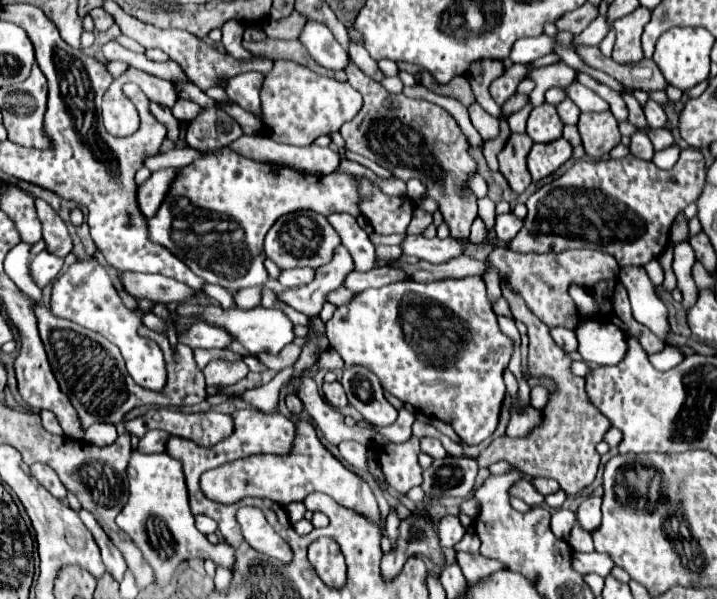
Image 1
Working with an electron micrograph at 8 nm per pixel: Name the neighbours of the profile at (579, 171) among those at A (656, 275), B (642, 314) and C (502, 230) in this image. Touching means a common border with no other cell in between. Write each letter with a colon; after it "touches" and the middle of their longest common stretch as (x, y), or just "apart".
A: touches (650, 261)
B: touches (632, 265)
C: touches (513, 237)

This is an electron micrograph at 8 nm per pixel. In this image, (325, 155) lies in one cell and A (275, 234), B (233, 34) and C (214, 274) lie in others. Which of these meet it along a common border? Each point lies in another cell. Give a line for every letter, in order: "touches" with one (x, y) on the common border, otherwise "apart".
A: apart
B: apart
C: touches (278, 164)

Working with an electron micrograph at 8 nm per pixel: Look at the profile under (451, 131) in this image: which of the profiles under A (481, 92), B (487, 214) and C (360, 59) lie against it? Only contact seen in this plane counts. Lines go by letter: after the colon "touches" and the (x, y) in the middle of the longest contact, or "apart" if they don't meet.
A: apart
B: touches (477, 208)
C: touches (364, 73)

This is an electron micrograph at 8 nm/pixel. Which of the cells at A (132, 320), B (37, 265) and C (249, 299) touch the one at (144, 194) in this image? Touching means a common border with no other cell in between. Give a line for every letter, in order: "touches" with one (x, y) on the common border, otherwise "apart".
A: apart
B: apart
C: apart

